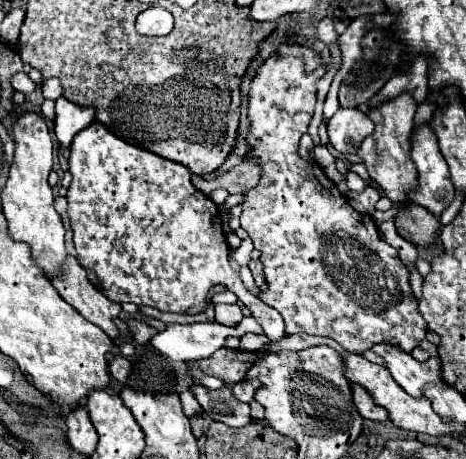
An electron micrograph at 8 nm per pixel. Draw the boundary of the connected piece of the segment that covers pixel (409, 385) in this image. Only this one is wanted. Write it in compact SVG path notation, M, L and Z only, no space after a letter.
M379 343L379 345L373 345L371 348L377 355L381 355L385 361L387 361L387 369L391 373L391 377L413 397L423 397L423 389L427 385L443 385L443 387L449 387L447 383L443 383L443 365L439 361L439 357L429 357L427 361L417 361L413 359L409 353L389 345L389 343Z

